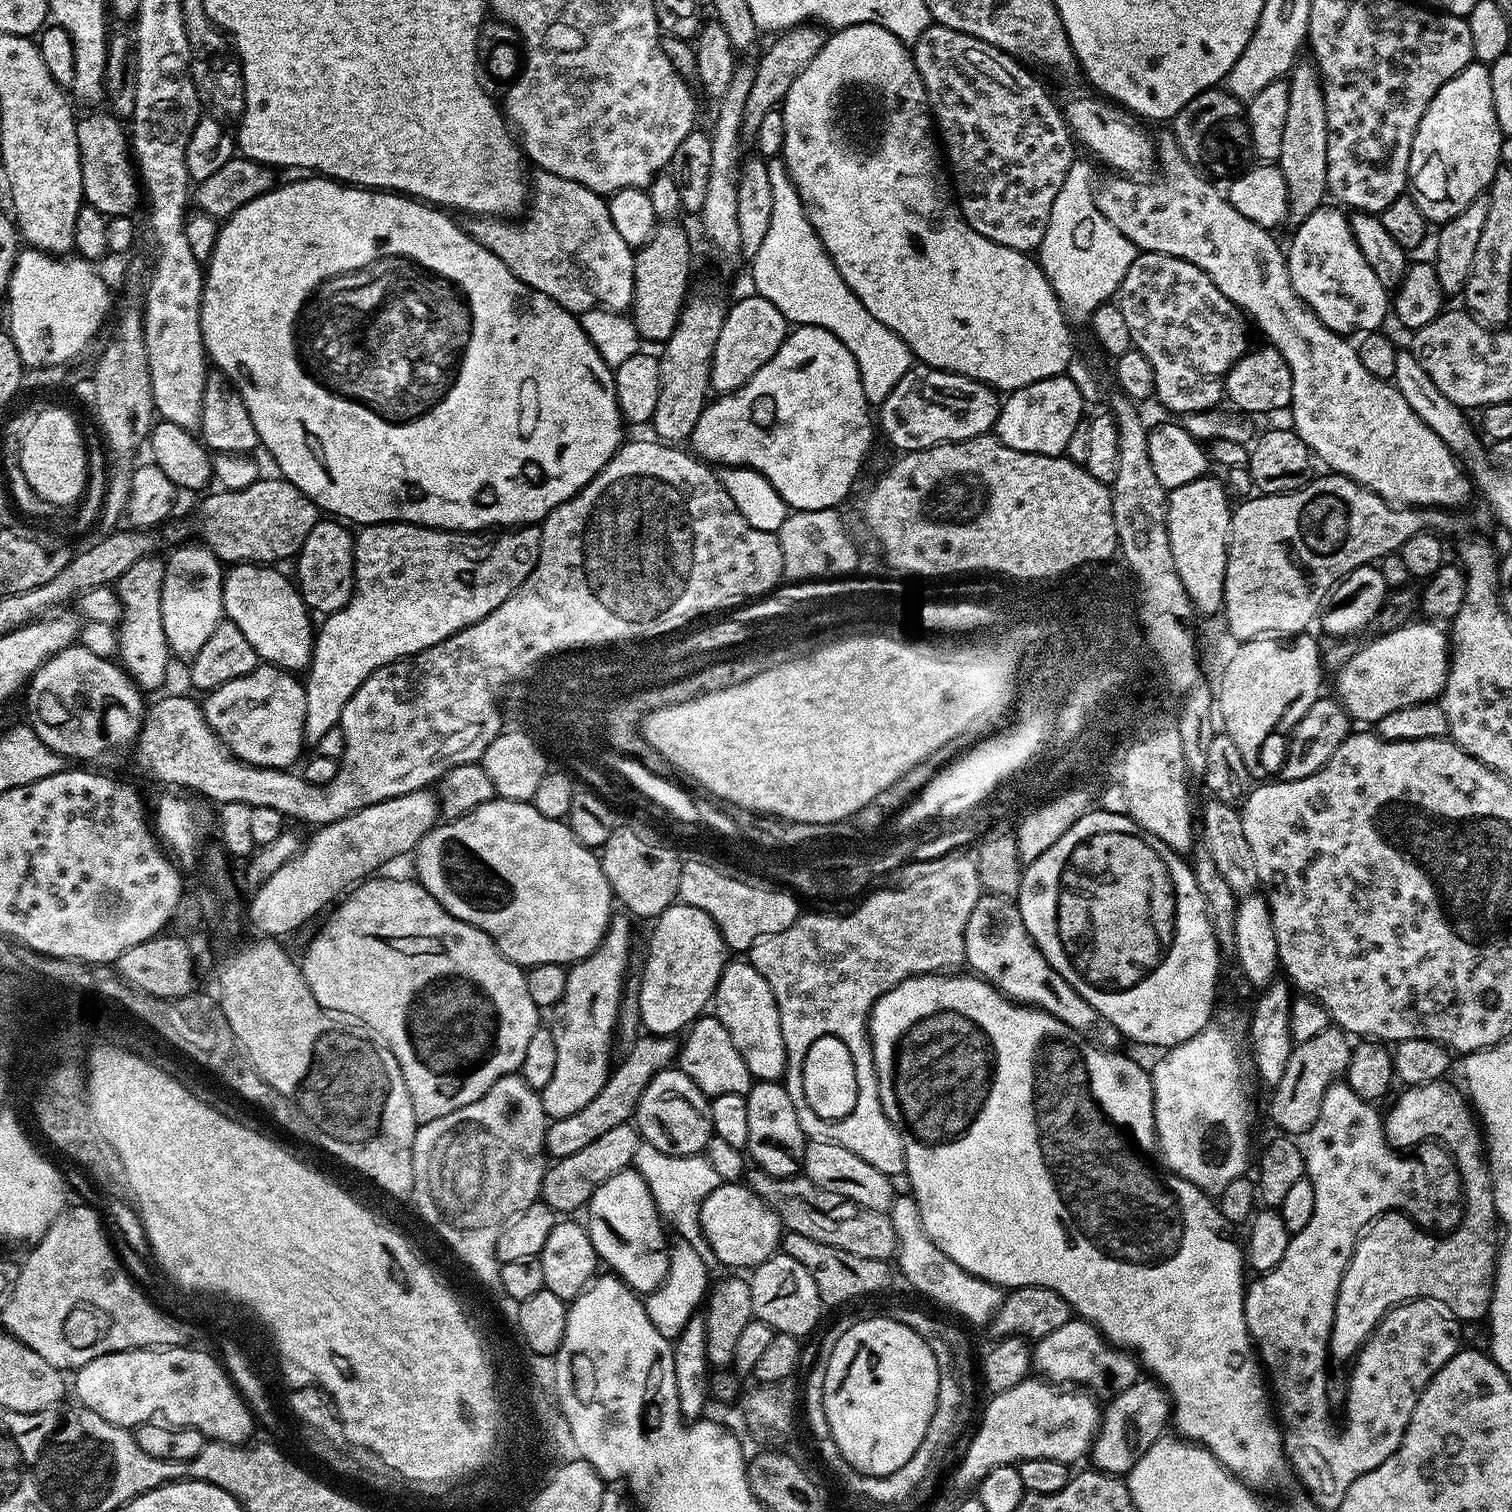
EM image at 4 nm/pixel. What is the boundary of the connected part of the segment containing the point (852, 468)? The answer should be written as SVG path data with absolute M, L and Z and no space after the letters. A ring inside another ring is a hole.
M807 322L801 324L801 328L793 327L774 358L750 382L736 392L717 395L711 401L712 452L725 456L729 465L753 468L762 474L789 509L798 512L835 509L847 498L872 448L874 416L868 413L870 405L862 390L862 374L858 374L854 354L830 330Z

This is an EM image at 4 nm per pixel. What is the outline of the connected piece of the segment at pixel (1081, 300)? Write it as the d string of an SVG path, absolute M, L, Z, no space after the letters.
M1080 158L1073 159L1066 182L1062 182L1058 198L1054 198L1050 222L1038 249L1040 269L1073 325L1083 320L1085 323L1095 308L1109 303L1119 293L1122 278L1126 278L1126 270L1130 270L1130 262L1137 254L1130 238L1110 226L1102 210L1098 210L1091 166Z

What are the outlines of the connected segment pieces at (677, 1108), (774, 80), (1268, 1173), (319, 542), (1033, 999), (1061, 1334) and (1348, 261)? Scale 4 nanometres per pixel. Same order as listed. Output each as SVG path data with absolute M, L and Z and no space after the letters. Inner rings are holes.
M669 1066L662 1069L660 1072L653 1074L652 1081L646 1086L645 1090L642 1091L642 1098L638 1102L638 1110L634 1117L634 1127L637 1132L640 1133L642 1140L650 1145L654 1146L655 1149L660 1150L662 1154L668 1154L672 1156L698 1156L703 1153L705 1146L710 1142L710 1138L714 1135L712 1131L712 1119L710 1118L710 1100L709 1097L702 1094L702 1090L698 1090L698 1086L694 1086L694 1082L690 1082L690 1078L681 1072L679 1067Z
M814 24L800 25L781 33L763 54L759 62L755 63L754 82L744 107L741 124L740 139L743 143L753 143L760 130L766 114L775 109L789 92L794 78L798 76L813 60L814 54L822 48L826 39L825 31Z
M1276 1134L1276 1137L1260 1152L1260 1169L1256 1172L1256 1184L1254 1181L1248 1180L1247 1175L1234 1178L1234 1182L1229 1182L1218 1194L1220 1212L1228 1219L1229 1225L1247 1225L1258 1208L1256 1188L1260 1191L1261 1201L1259 1203L1263 1207L1279 1209L1282 1198L1286 1198L1287 1192L1298 1181L1305 1179L1305 1176L1303 1147L1287 1134Z
M322 518L306 534L306 542L302 542L295 557L296 576L294 583L300 589L300 597L313 613L327 614L342 610L346 602L350 602L352 592L356 588L354 574L354 532L347 523L336 518Z
M993 892L981 895L980 900L970 910L970 922L966 922L964 935L964 958L969 968L980 979L999 990L1003 996L1017 1004L1035 1006L1054 1014L1066 1026L1078 1030L1089 1040L1109 1049L1116 1050L1121 1047L1120 1032L1109 1020L1102 1018L1086 998L1074 991L1065 982L1062 974L1058 974L1046 962L1042 950L1030 938L1026 930L1026 922L1018 910L1015 899L1010 896L999 896Z
M1068 1320L1066 1326L1058 1326L1054 1334L1046 1334L1035 1341L1031 1349L1032 1367L1043 1379L1057 1386L1079 1386L1104 1402L1122 1394L1122 1390L1142 1376L1137 1357L1108 1343L1095 1324L1088 1320Z
M1321 206L1310 218L1295 225L1292 245L1286 248L1290 282L1298 298L1308 304L1310 311L1331 332L1371 334L1381 327L1387 316L1389 319L1389 289L1378 282L1366 258L1362 258L1362 250L1358 250L1358 242L1348 225L1348 216L1339 207L1328 207Z

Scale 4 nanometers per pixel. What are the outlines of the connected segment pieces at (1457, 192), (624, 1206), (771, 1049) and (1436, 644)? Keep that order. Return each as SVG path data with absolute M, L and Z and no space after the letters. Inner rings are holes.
M1473 62L1426 106L1422 122L1414 134L1408 167L1408 188L1412 201L1433 225L1444 224L1462 214L1470 202L1485 195L1500 157L1500 127L1494 114L1494 90L1490 90L1489 65Z
M634 1167L606 1178L586 1205L588 1237L597 1257L609 1264L633 1292L649 1294L662 1286L667 1277L670 1244L664 1241L665 1225L651 1196L650 1187Z
M733 959L722 970L722 978L716 987L714 997L714 1015L726 1026L734 1046L738 1046L738 1054L742 1054L742 1062L750 1070L757 1081L779 1081L784 1075L786 1066L786 1046L782 1042L782 1024L778 1022L778 1002L774 1002L774 994L749 964L747 959Z
M1409 622L1401 628L1377 635L1377 640L1353 651L1343 668L1335 673L1336 692L1353 721L1375 722L1402 706L1435 701L1448 681L1450 636L1439 623Z

